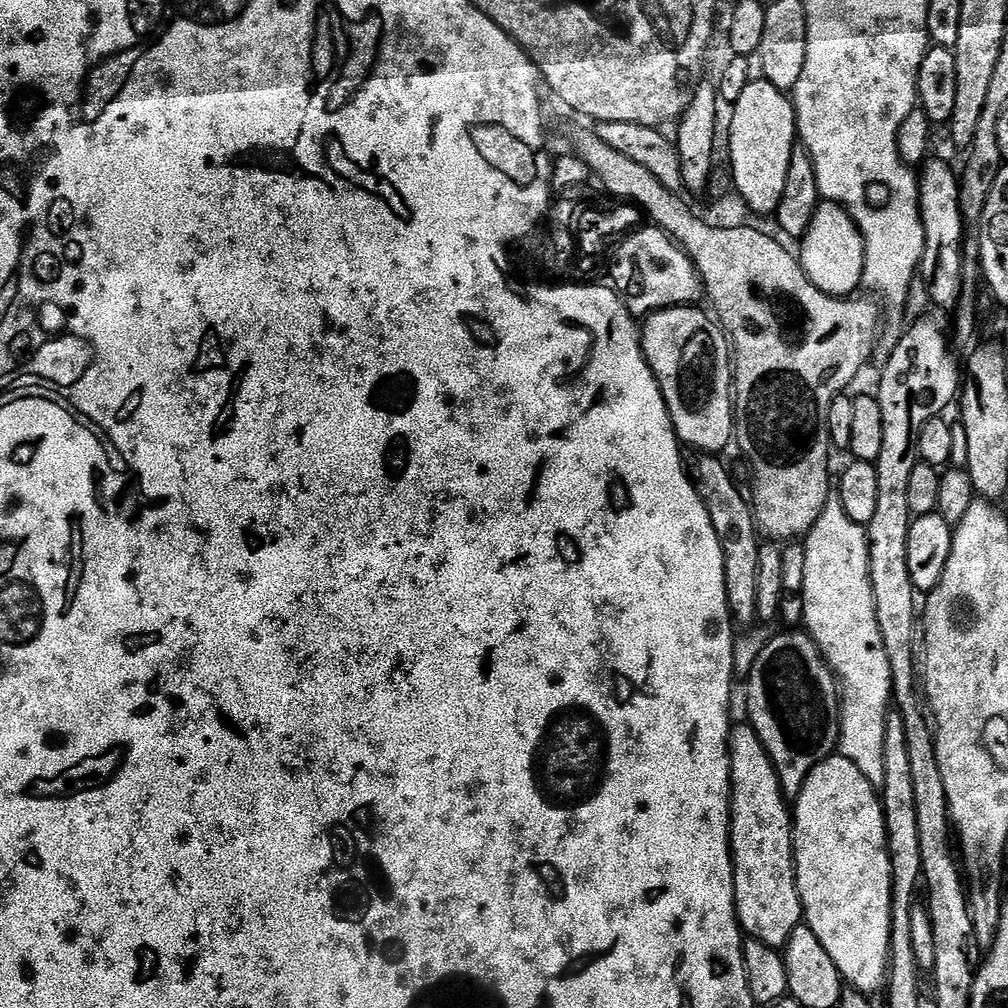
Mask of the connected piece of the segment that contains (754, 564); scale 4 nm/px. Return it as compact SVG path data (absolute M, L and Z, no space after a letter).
M688 450L683 453L683 458L684 473L694 486L698 498L702 498L706 506L706 514L710 514L710 522L714 522L714 534L718 534L718 542L722 546L728 613L739 627L741 624L741 629L751 629L757 623L758 550L762 543L756 527L753 505L749 497L747 500L736 489L731 470L720 461L719 455Z

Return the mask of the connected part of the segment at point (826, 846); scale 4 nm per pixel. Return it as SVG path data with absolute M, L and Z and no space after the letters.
M833 754L827 756L818 766L814 766L814 770L810 770L802 790L794 798L792 842L796 854L796 885L804 907L804 920L807 928L814 930L814 934L818 934L818 942L822 942L822 946L826 946L826 954L830 954L830 958L834 958L834 966L838 966L841 977L853 989L865 994L873 994L872 992L878 991L879 988L881 991L885 987L888 975L888 955L890 954L890 934L892 933L892 867L888 853L888 835L884 829L884 807L880 805L877 789L872 787L866 774L862 774L862 770L858 770L858 766L854 766L854 762L850 762L845 756Z

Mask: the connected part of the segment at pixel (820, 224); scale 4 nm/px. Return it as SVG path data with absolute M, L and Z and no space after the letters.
M821 202L816 205L816 213L808 231L799 241L798 259L804 267L808 281L827 296L848 298L864 279L864 240L851 216L839 204Z

